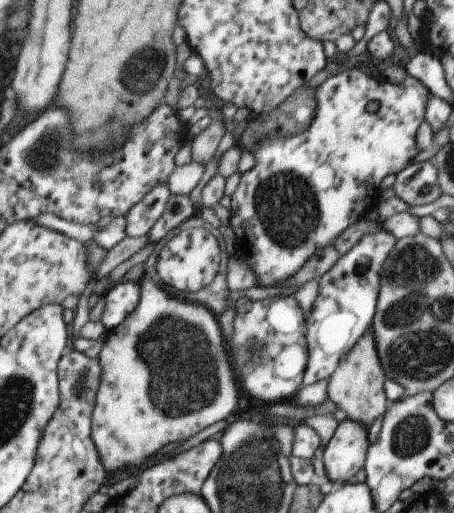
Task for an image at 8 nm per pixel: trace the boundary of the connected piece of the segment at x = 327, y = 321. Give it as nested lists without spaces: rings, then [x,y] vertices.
[[[389,231],[363,236],[335,266],[320,278],[317,298],[308,320],[308,342],[311,360],[305,373],[305,386],[327,380],[336,372],[341,358],[372,328],[376,302],[381,288],[381,268],[397,242]]]

